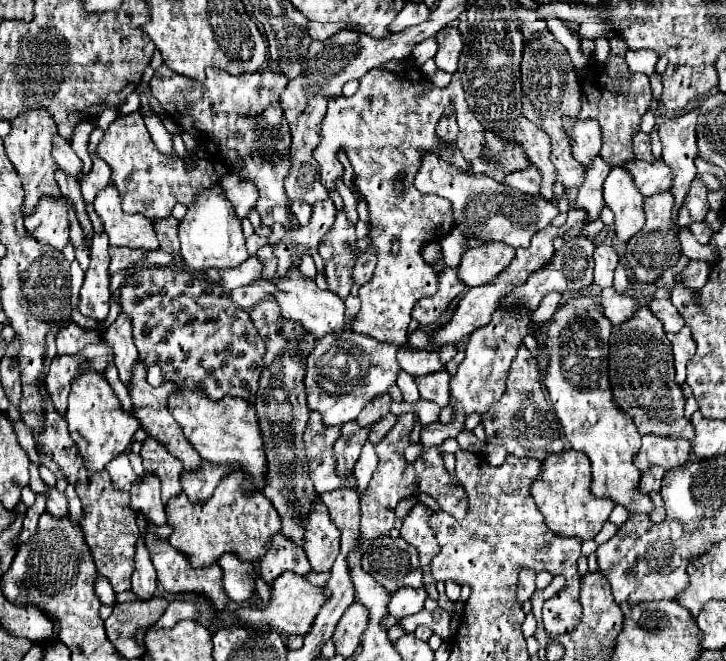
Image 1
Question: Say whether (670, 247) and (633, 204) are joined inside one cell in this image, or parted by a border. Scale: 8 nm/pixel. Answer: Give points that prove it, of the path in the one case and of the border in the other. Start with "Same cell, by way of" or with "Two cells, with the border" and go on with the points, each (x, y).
Two cells, with the border (622, 245), (626, 244), (626, 242), (629, 241), (629, 239), (633, 235), (636, 235), (645, 226), (646, 215), (643, 209), (645, 196)

